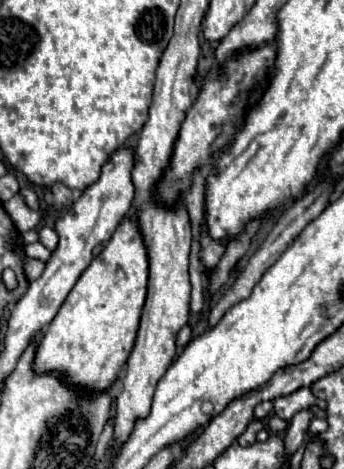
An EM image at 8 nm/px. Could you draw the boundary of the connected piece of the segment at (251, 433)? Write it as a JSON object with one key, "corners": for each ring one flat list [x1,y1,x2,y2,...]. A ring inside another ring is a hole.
{"corners":[[253,420,249,426,247,426,247,430,239,436,239,444,241,446,251,446,251,444,255,444,255,440,257,440,257,432,259,430,263,430,265,426,263,426,263,422,261,420]]}

